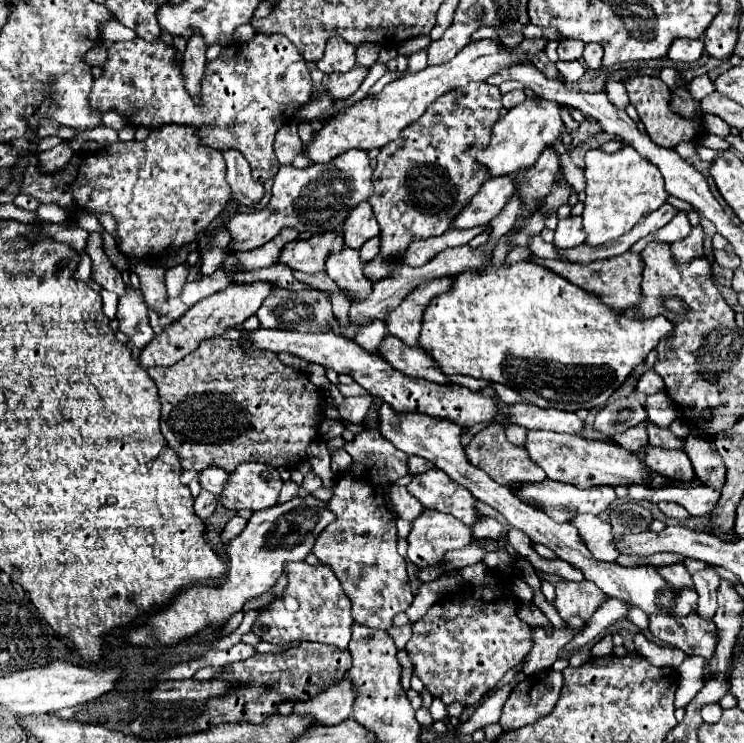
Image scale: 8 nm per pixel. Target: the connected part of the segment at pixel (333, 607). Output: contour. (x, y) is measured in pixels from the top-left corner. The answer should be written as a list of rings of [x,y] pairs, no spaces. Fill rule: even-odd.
[[[304,561],[286,565],[284,573],[288,577],[288,587],[280,597],[276,597],[268,607],[262,609],[262,615],[256,619],[252,631],[264,641],[278,645],[300,639],[348,649],[354,625],[350,615],[350,601],[332,569],[328,569],[328,565],[314,567]]]

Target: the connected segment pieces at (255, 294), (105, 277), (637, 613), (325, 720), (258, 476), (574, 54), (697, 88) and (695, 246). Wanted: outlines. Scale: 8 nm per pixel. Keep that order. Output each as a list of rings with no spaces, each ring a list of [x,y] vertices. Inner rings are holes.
[[[256,281],[256,283],[246,283],[246,285],[230,283],[224,291],[218,291],[214,295],[198,301],[196,305],[192,305],[188,309],[188,313],[184,313],[176,321],[176,325],[164,327],[164,331],[152,339],[152,345],[148,345],[148,349],[142,349],[140,363],[144,367],[166,367],[166,365],[180,361],[182,357],[192,353],[198,347],[198,343],[202,343],[204,339],[218,337],[220,333],[224,333],[224,329],[242,325],[248,317],[256,315],[258,307],[262,305],[262,301],[268,297],[268,293],[272,289],[274,289],[274,285],[266,283],[266,281]]]
[[[90,233],[86,253],[92,259],[92,281],[96,281],[106,291],[112,291],[116,295],[124,295],[126,285],[124,285],[122,273],[118,269],[114,269],[110,259],[106,257],[106,253],[102,249],[102,235],[100,233]]]
[[[632,607],[632,611],[628,613],[628,619],[630,619],[636,627],[640,627],[640,629],[648,629],[648,615],[646,615],[644,611]]]
[[[340,679],[320,691],[316,697],[296,703],[294,713],[310,713],[316,717],[316,721],[320,721],[320,725],[338,725],[352,715],[354,701],[354,683],[350,679]]]
[[[242,463],[230,473],[228,489],[218,499],[228,509],[260,511],[278,503],[282,479],[278,471],[264,463]]]
[[[562,39],[562,41],[558,43],[560,61],[574,61],[574,59],[580,59],[580,57],[582,57],[582,51],[584,51],[584,43],[582,43],[582,41],[576,41],[576,39]]]
[[[707,74],[692,79],[688,82],[687,89],[691,96],[698,102],[715,91],[714,84]]]
[[[702,225],[692,227],[692,231],[686,239],[670,243],[670,253],[672,253],[674,263],[678,263],[678,265],[680,263],[690,263],[692,259],[698,259],[698,257],[706,257]]]

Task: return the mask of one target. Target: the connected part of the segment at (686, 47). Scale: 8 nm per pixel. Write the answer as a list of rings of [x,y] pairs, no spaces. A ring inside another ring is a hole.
[[[676,39],[672,41],[668,49],[668,57],[672,61],[682,61],[682,63],[694,63],[704,51],[704,41],[702,39]]]

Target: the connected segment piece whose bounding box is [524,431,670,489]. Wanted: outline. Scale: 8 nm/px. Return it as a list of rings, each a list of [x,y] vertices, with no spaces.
[[[528,431],[524,449],[536,461],[550,479],[564,481],[580,487],[592,485],[628,485],[628,483],[650,483],[652,487],[666,487],[670,479],[652,473],[646,465],[642,465],[634,453],[622,449],[620,445],[612,445],[606,441],[590,441],[580,435],[570,433],[552,433],[552,431]]]

